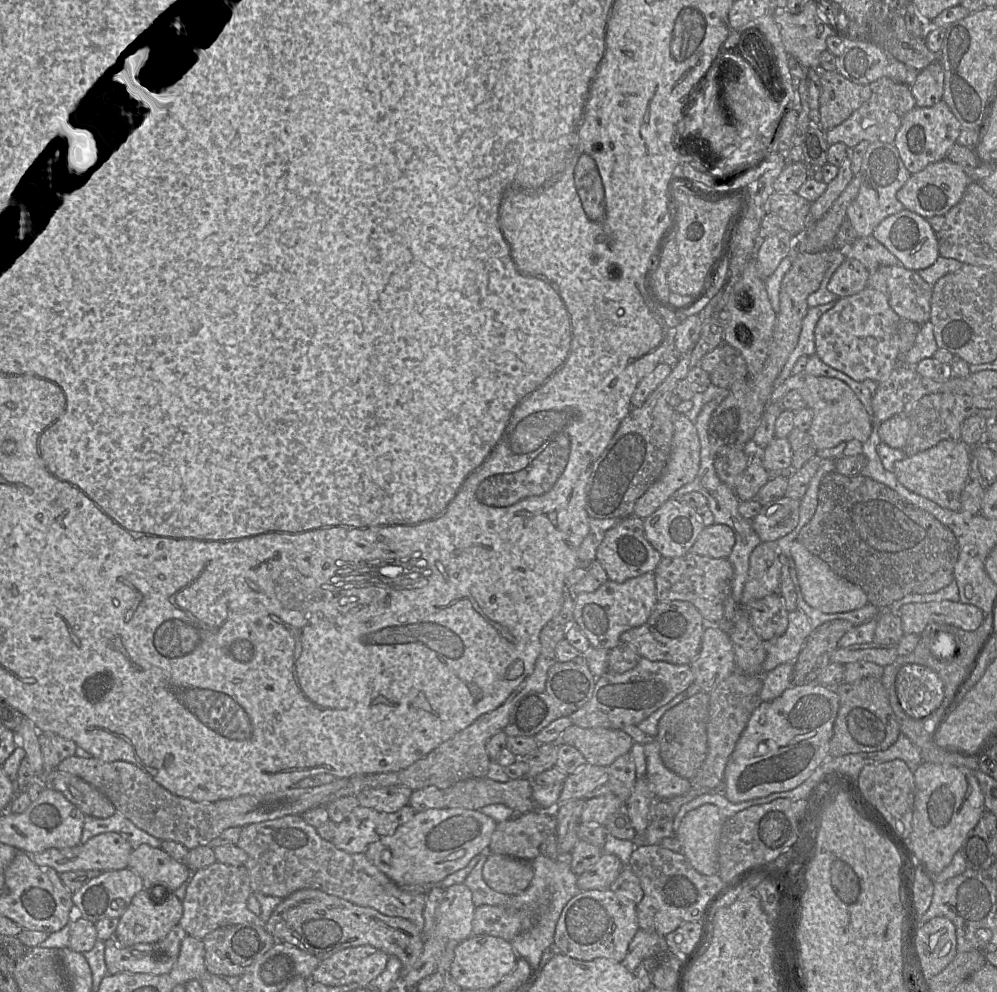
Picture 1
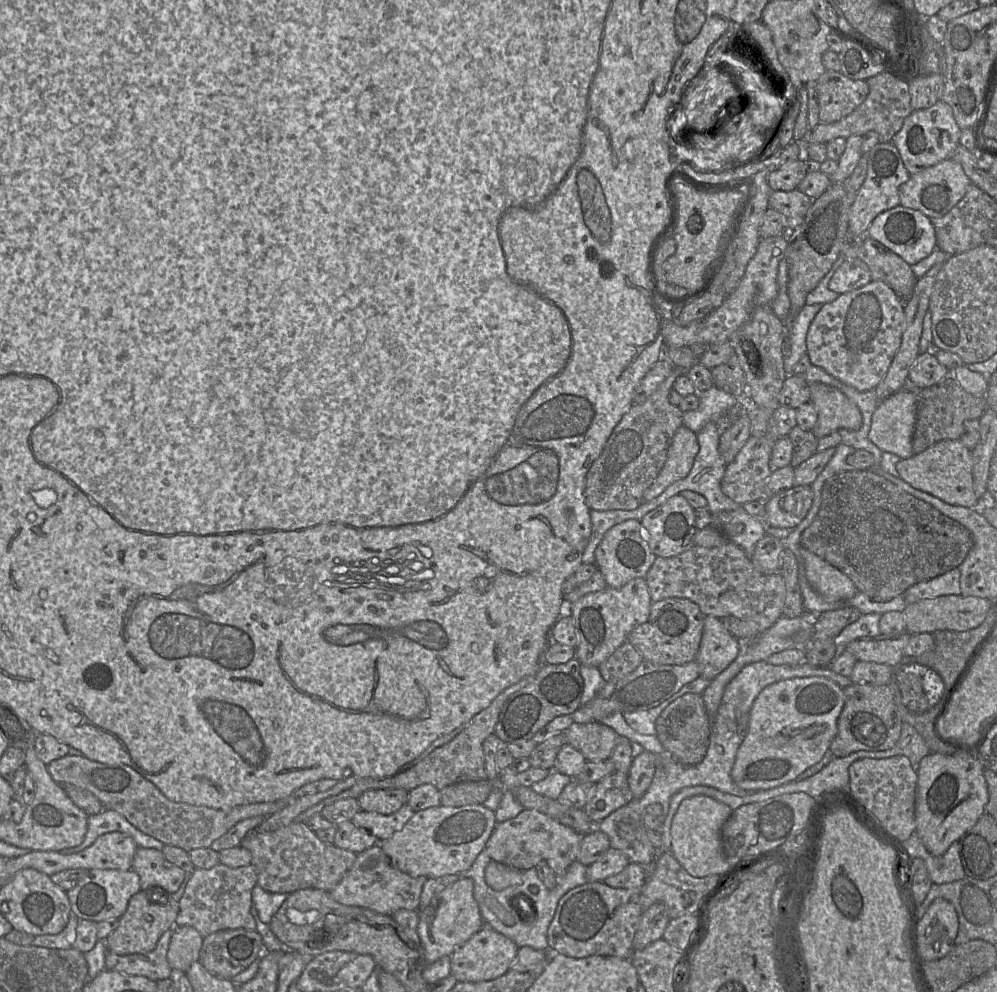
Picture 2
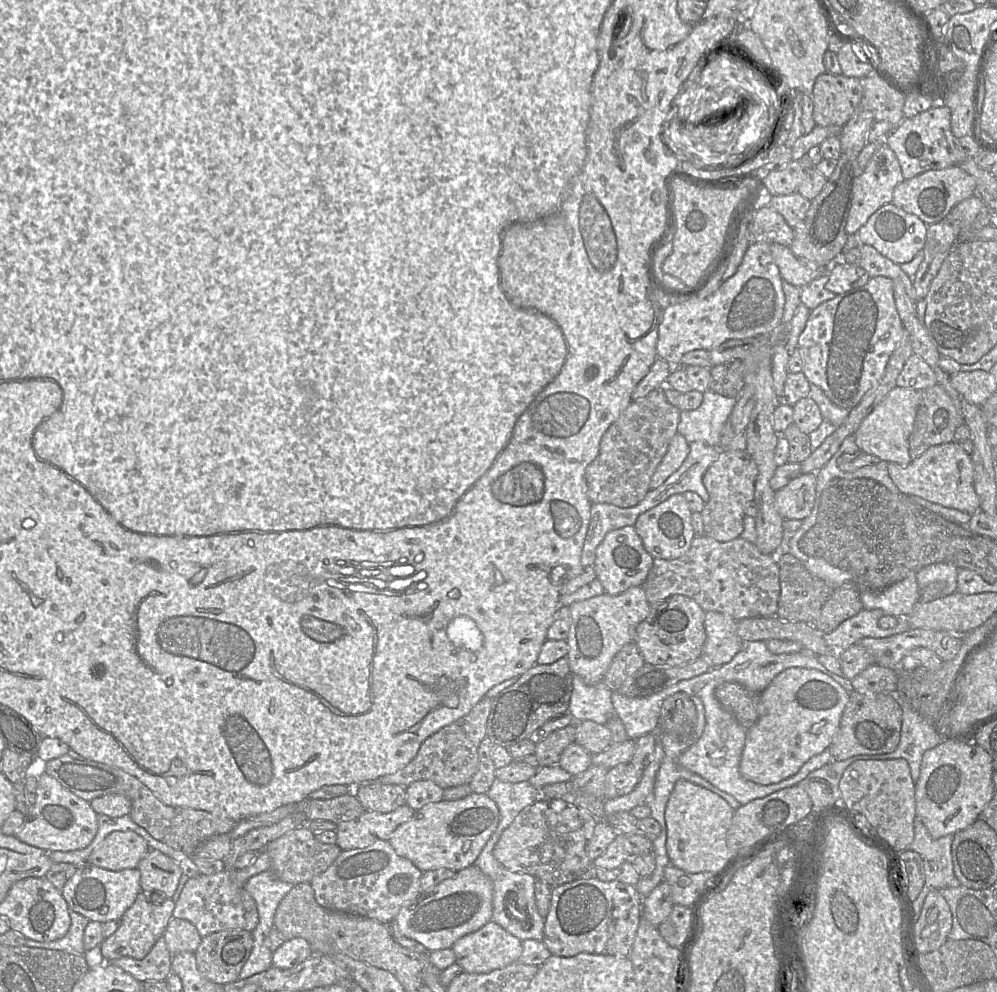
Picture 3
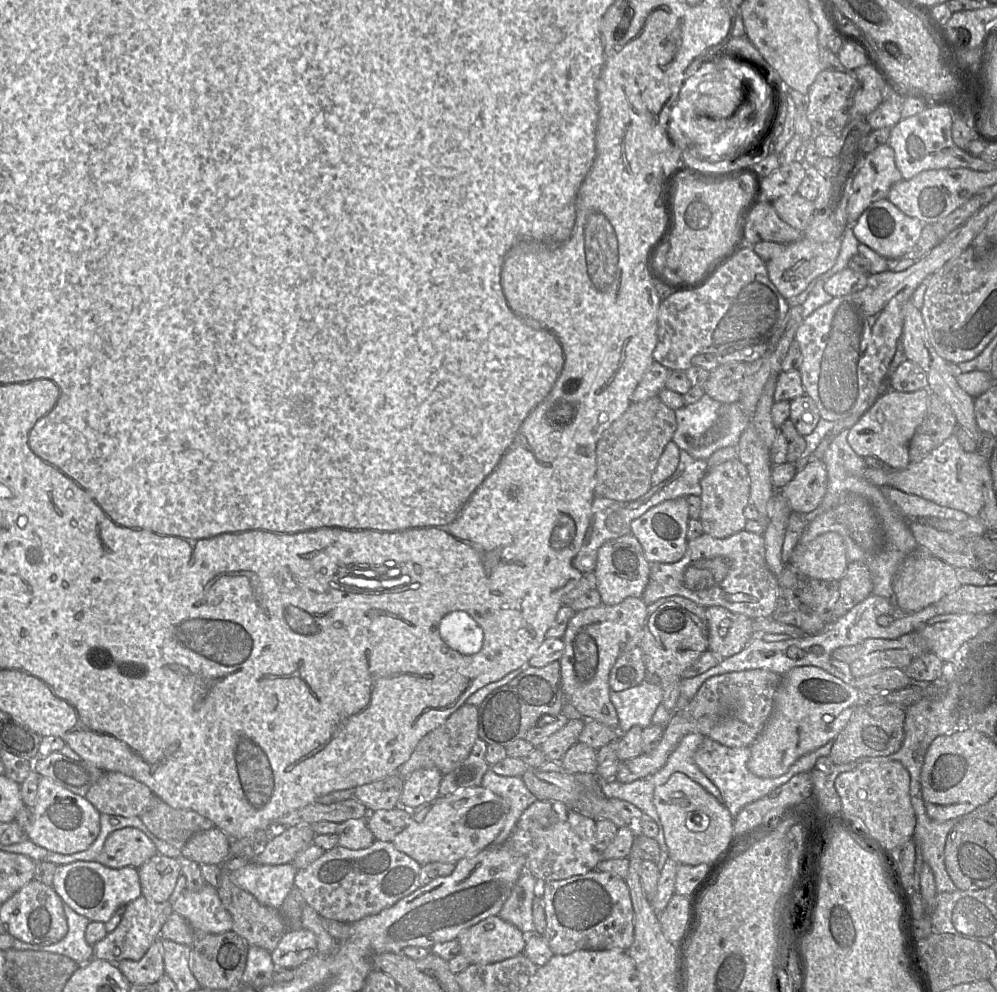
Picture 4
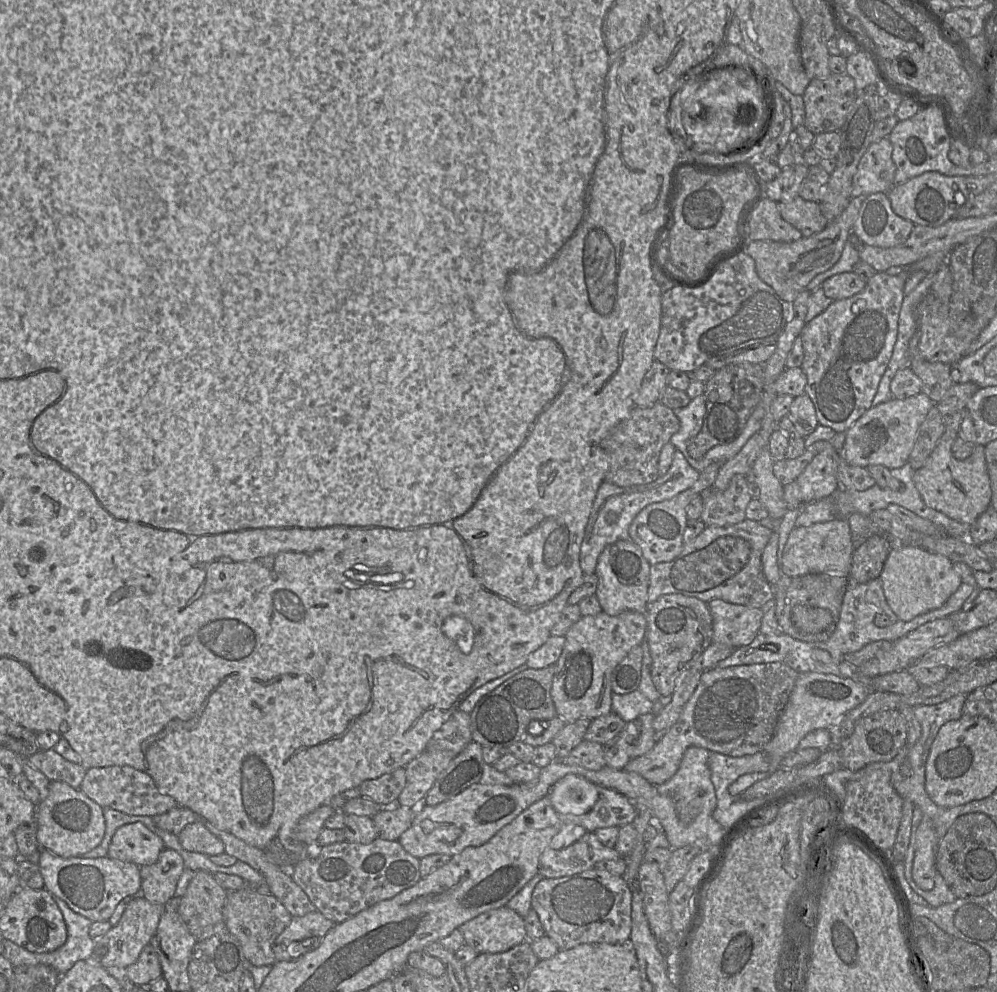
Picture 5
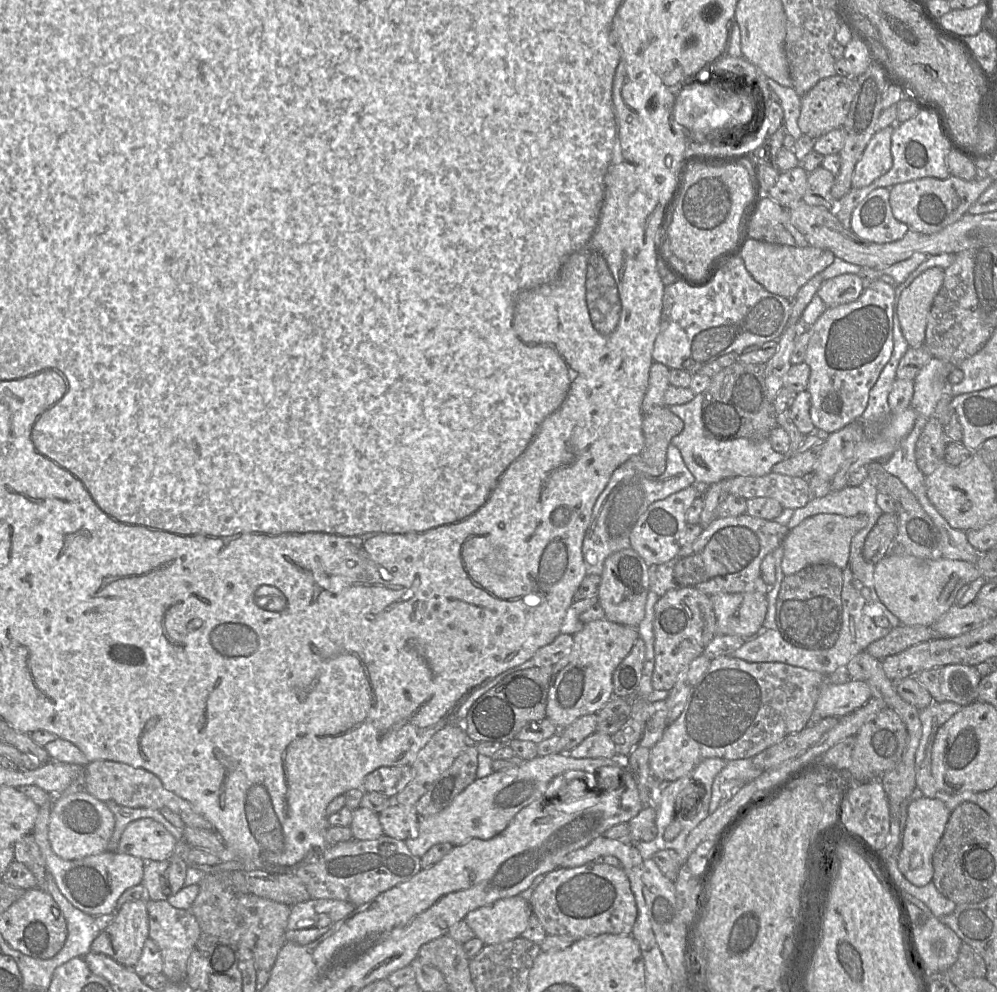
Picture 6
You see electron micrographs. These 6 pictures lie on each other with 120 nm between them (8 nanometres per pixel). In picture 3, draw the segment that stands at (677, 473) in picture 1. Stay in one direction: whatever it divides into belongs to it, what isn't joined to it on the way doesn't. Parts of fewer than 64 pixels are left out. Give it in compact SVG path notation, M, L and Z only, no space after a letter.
M676 433L651 478L650 490L660 487L668 477L679 469L689 453L689 448L687 440L681 434Z

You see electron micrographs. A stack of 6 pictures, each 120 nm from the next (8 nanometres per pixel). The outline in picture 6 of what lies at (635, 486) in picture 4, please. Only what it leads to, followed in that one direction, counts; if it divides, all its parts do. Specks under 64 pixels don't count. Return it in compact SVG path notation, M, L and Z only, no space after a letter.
M664 406L643 416L644 447L640 453L628 459L638 472L659 476L666 468L666 453L671 439L684 427L683 421Z

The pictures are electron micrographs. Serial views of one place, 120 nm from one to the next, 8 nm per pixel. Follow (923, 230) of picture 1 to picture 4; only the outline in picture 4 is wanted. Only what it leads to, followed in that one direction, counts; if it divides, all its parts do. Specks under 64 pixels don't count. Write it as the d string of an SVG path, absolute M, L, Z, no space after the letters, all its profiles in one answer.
M885 198L872 203L850 226L861 244L867 245L889 261L898 261L915 246L924 224L919 219L904 214Z

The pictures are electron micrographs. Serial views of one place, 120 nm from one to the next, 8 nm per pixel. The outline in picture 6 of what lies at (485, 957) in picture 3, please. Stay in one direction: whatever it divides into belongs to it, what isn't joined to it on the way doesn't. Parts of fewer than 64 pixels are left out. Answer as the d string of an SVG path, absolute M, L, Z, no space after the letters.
M517 895L470 911L464 920L475 937L491 945L522 937L531 915L530 902Z

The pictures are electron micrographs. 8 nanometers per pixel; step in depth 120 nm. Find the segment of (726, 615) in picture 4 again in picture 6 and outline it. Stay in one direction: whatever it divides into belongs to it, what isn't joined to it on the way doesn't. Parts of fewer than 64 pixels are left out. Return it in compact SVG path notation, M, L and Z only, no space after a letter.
M719 593L711 597L717 620L717 635L749 640L763 630L767 596L760 593Z

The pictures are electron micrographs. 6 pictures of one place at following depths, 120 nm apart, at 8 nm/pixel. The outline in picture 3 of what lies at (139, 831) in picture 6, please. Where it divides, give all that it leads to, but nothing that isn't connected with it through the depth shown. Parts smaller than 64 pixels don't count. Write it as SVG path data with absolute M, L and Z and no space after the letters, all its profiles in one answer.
M113 831L91 853L87 864L111 871L137 868L149 850L147 842L136 832Z

